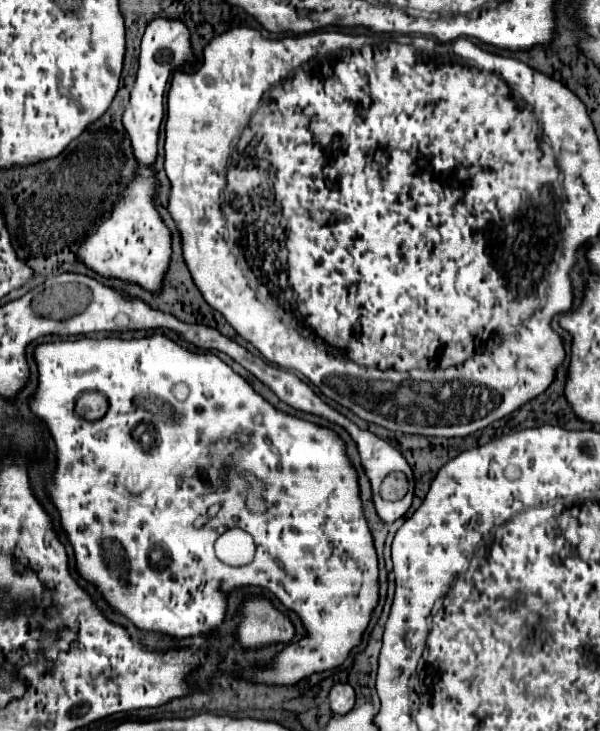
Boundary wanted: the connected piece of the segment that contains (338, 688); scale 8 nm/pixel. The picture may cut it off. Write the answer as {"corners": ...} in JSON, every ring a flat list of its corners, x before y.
{"corners":[[336,683,330,689,330,709,332,713,346,715,354,707,354,689,348,683]]}

